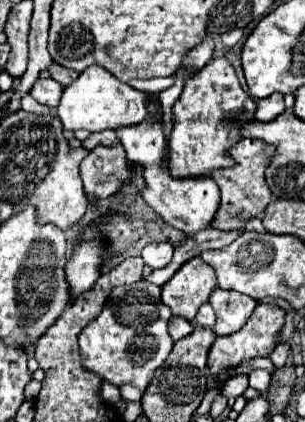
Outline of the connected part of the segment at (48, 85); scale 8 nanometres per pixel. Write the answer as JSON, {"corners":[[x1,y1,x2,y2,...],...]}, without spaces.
{"corners":[[39,79,35,83,35,87,31,89,33,99,37,99,39,103,53,107,53,109,59,105,61,93,63,93,63,87,59,83,55,83,55,79]]}

